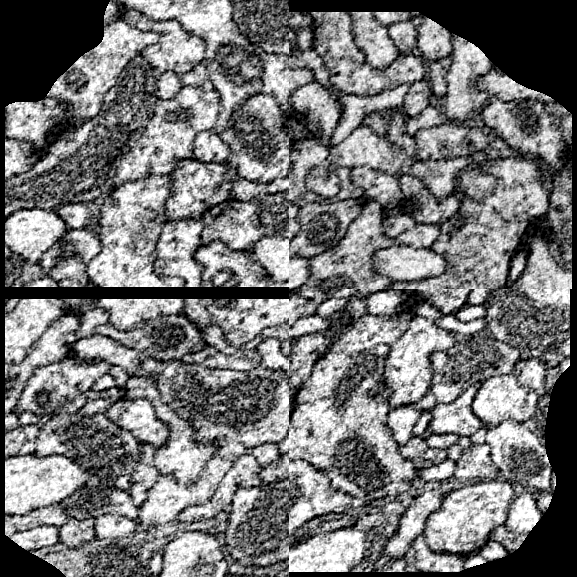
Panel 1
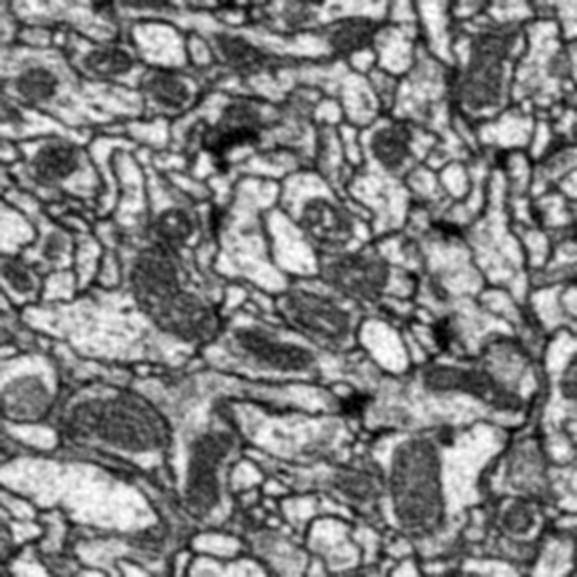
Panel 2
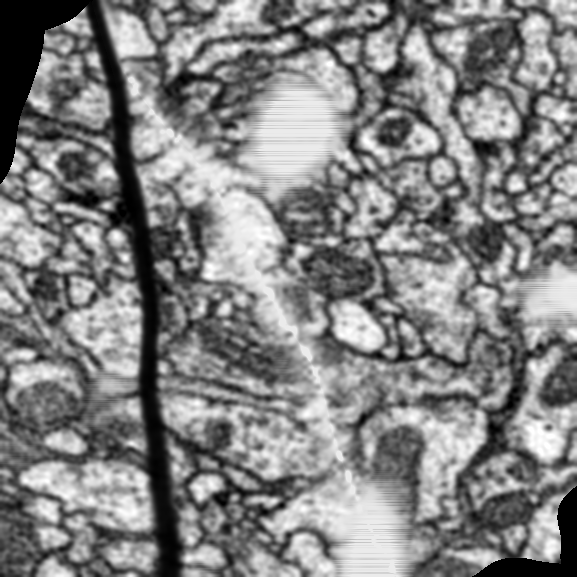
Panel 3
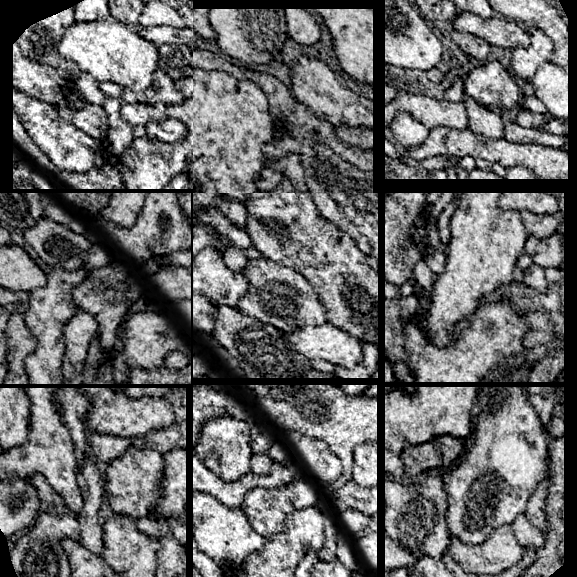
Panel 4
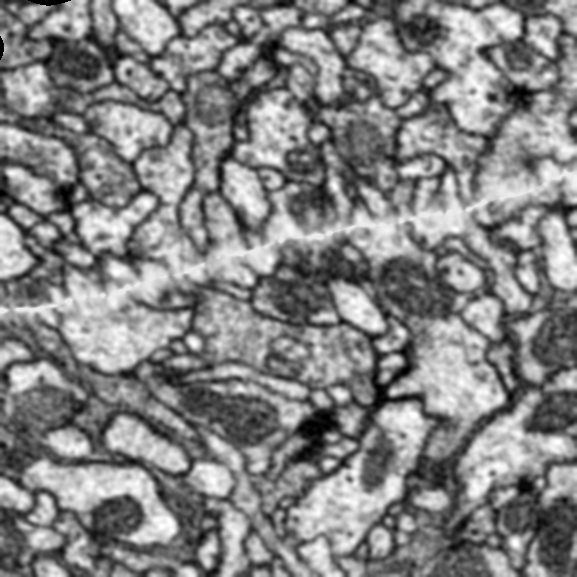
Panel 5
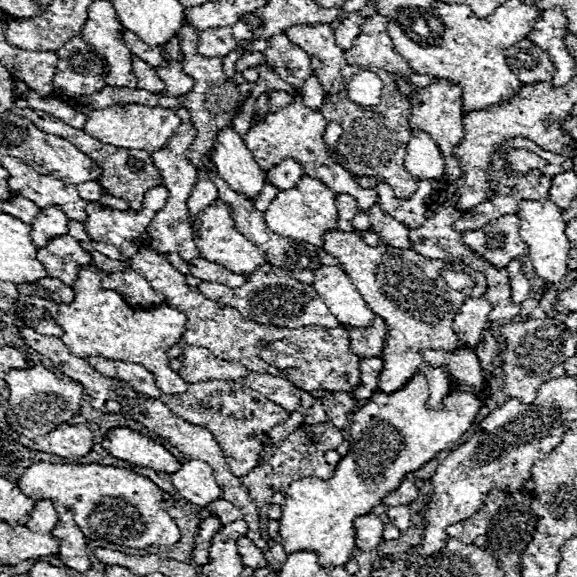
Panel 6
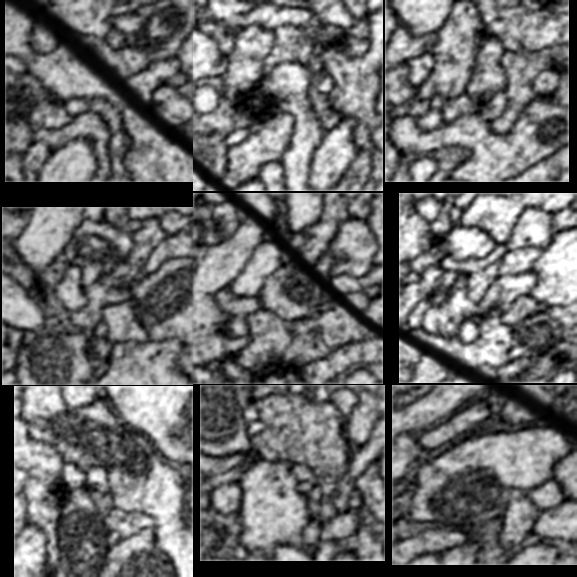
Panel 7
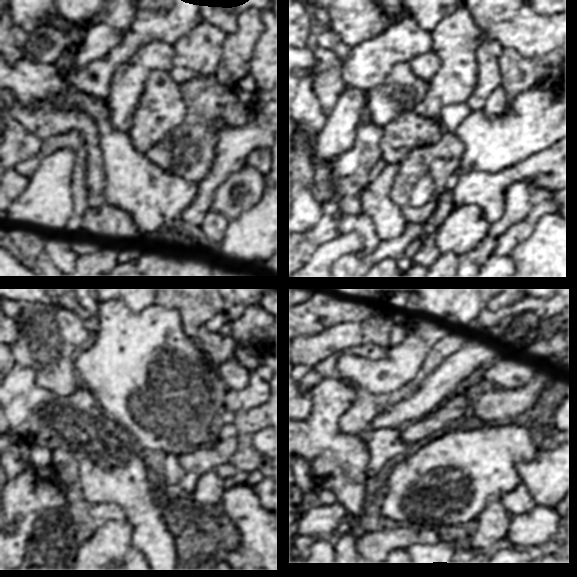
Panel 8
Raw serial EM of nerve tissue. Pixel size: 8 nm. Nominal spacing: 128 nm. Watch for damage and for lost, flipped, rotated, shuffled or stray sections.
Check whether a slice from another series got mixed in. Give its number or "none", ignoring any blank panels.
none

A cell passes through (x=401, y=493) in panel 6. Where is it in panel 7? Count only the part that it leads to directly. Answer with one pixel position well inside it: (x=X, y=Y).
(x=215, y=466)

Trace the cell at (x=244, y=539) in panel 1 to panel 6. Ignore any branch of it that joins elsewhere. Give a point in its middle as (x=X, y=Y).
(x=122, y=443)

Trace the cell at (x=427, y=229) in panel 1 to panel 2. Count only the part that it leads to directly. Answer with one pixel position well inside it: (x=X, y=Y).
(x=419, y=356)

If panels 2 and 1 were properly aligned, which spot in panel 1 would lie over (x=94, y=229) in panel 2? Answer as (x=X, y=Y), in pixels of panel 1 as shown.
(x=122, y=409)

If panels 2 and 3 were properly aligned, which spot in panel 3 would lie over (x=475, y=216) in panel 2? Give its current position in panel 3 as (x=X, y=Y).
(x=468, y=210)

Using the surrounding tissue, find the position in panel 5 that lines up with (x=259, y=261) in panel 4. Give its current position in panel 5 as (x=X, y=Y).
(x=262, y=299)

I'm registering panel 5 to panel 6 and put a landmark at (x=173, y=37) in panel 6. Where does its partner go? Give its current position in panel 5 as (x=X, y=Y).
(x=166, y=39)

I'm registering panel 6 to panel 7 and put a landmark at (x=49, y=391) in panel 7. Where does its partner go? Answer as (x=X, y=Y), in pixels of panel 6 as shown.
(x=546, y=397)

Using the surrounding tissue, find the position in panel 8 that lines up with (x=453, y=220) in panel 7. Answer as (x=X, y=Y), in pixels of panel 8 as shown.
(x=436, y=203)

